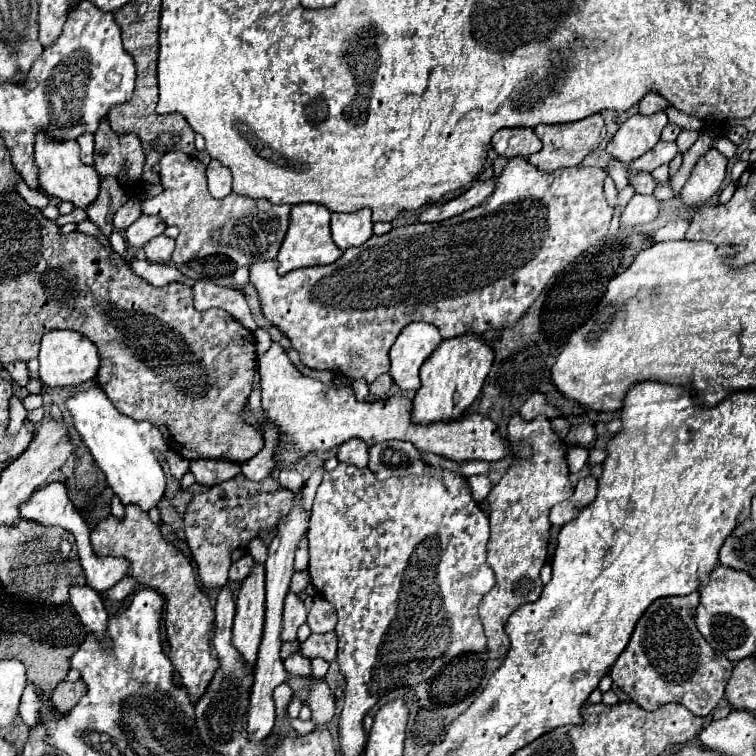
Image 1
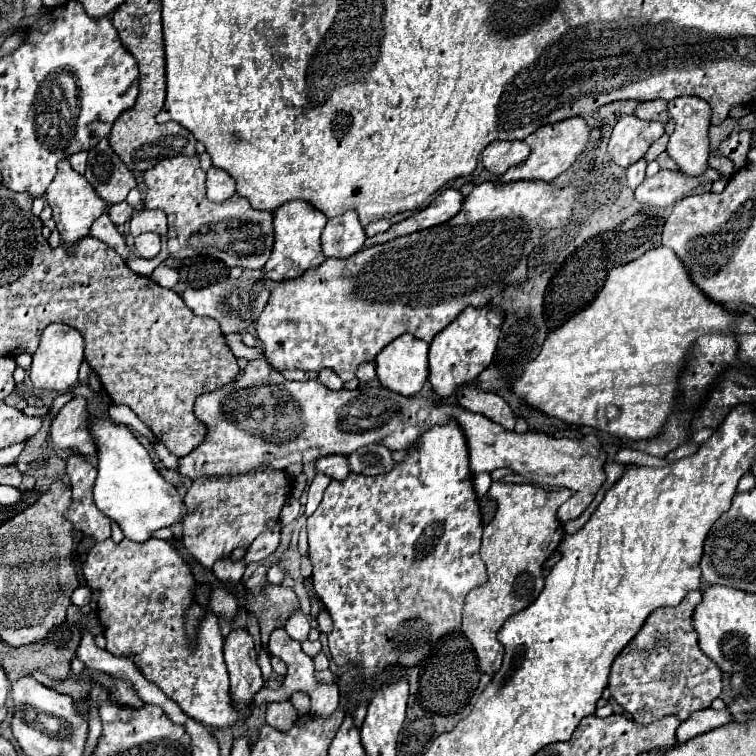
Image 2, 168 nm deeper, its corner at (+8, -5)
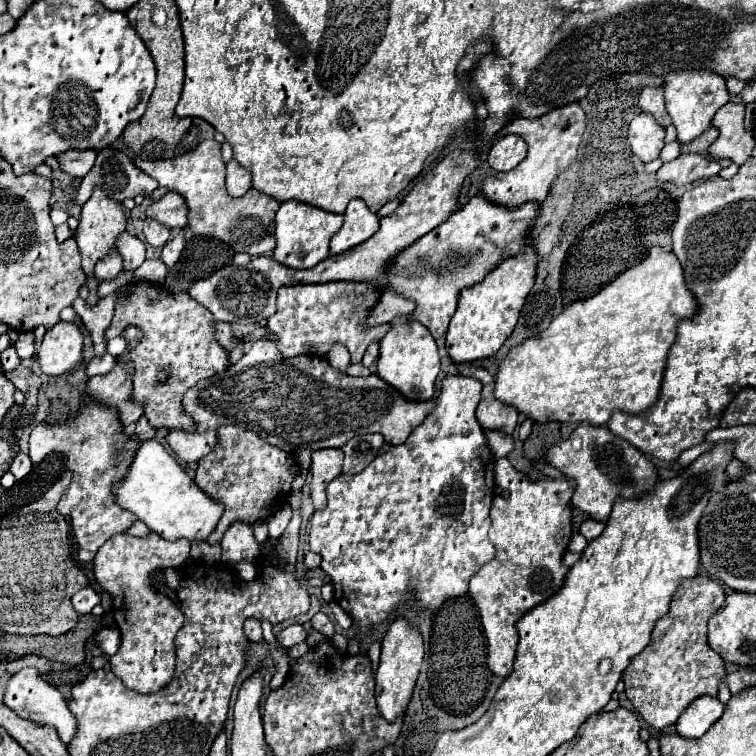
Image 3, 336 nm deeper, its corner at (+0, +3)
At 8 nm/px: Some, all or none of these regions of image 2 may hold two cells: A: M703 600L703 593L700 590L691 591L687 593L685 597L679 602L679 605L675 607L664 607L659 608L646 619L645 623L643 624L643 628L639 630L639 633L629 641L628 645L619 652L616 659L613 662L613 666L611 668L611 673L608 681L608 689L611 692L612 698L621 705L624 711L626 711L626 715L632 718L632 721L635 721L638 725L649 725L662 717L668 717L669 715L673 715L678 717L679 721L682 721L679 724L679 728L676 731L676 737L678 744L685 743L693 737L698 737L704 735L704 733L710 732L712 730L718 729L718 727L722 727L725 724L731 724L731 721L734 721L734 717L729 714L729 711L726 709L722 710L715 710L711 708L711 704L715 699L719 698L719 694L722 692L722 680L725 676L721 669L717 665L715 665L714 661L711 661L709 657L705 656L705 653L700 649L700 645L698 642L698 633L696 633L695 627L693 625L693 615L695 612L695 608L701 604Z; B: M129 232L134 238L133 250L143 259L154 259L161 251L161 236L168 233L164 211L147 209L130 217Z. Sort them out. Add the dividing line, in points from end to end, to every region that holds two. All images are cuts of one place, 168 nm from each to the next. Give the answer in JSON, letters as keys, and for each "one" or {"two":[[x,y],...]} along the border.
{"A":{"two":[[710,708],[707,707],[693,712],[682,721]]},"B":{"two":[[160,236],[155,232],[148,231],[133,237]]}}

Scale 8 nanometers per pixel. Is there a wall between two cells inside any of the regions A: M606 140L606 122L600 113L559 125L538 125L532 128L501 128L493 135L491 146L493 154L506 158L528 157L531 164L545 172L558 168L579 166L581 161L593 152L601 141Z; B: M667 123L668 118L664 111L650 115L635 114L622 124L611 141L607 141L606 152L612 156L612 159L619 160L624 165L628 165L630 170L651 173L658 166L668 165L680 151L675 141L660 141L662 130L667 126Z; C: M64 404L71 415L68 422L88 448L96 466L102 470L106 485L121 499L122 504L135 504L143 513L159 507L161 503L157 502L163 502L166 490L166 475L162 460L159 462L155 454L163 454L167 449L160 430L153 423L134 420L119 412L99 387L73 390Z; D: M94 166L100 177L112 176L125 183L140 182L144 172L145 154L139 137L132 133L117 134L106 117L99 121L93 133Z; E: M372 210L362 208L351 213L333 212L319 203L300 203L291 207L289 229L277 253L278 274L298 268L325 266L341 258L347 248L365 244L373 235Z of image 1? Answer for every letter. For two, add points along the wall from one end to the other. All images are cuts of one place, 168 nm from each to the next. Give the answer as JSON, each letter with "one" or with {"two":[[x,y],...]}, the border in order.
{"A":{"two":[[534,128],[541,146],[538,151],[528,157]]},"B":{"two":[[659,141],[643,153],[628,165]]},"C":"one","D":"one","E":{"two":[[331,213],[329,216],[331,238],[342,251]]}}

